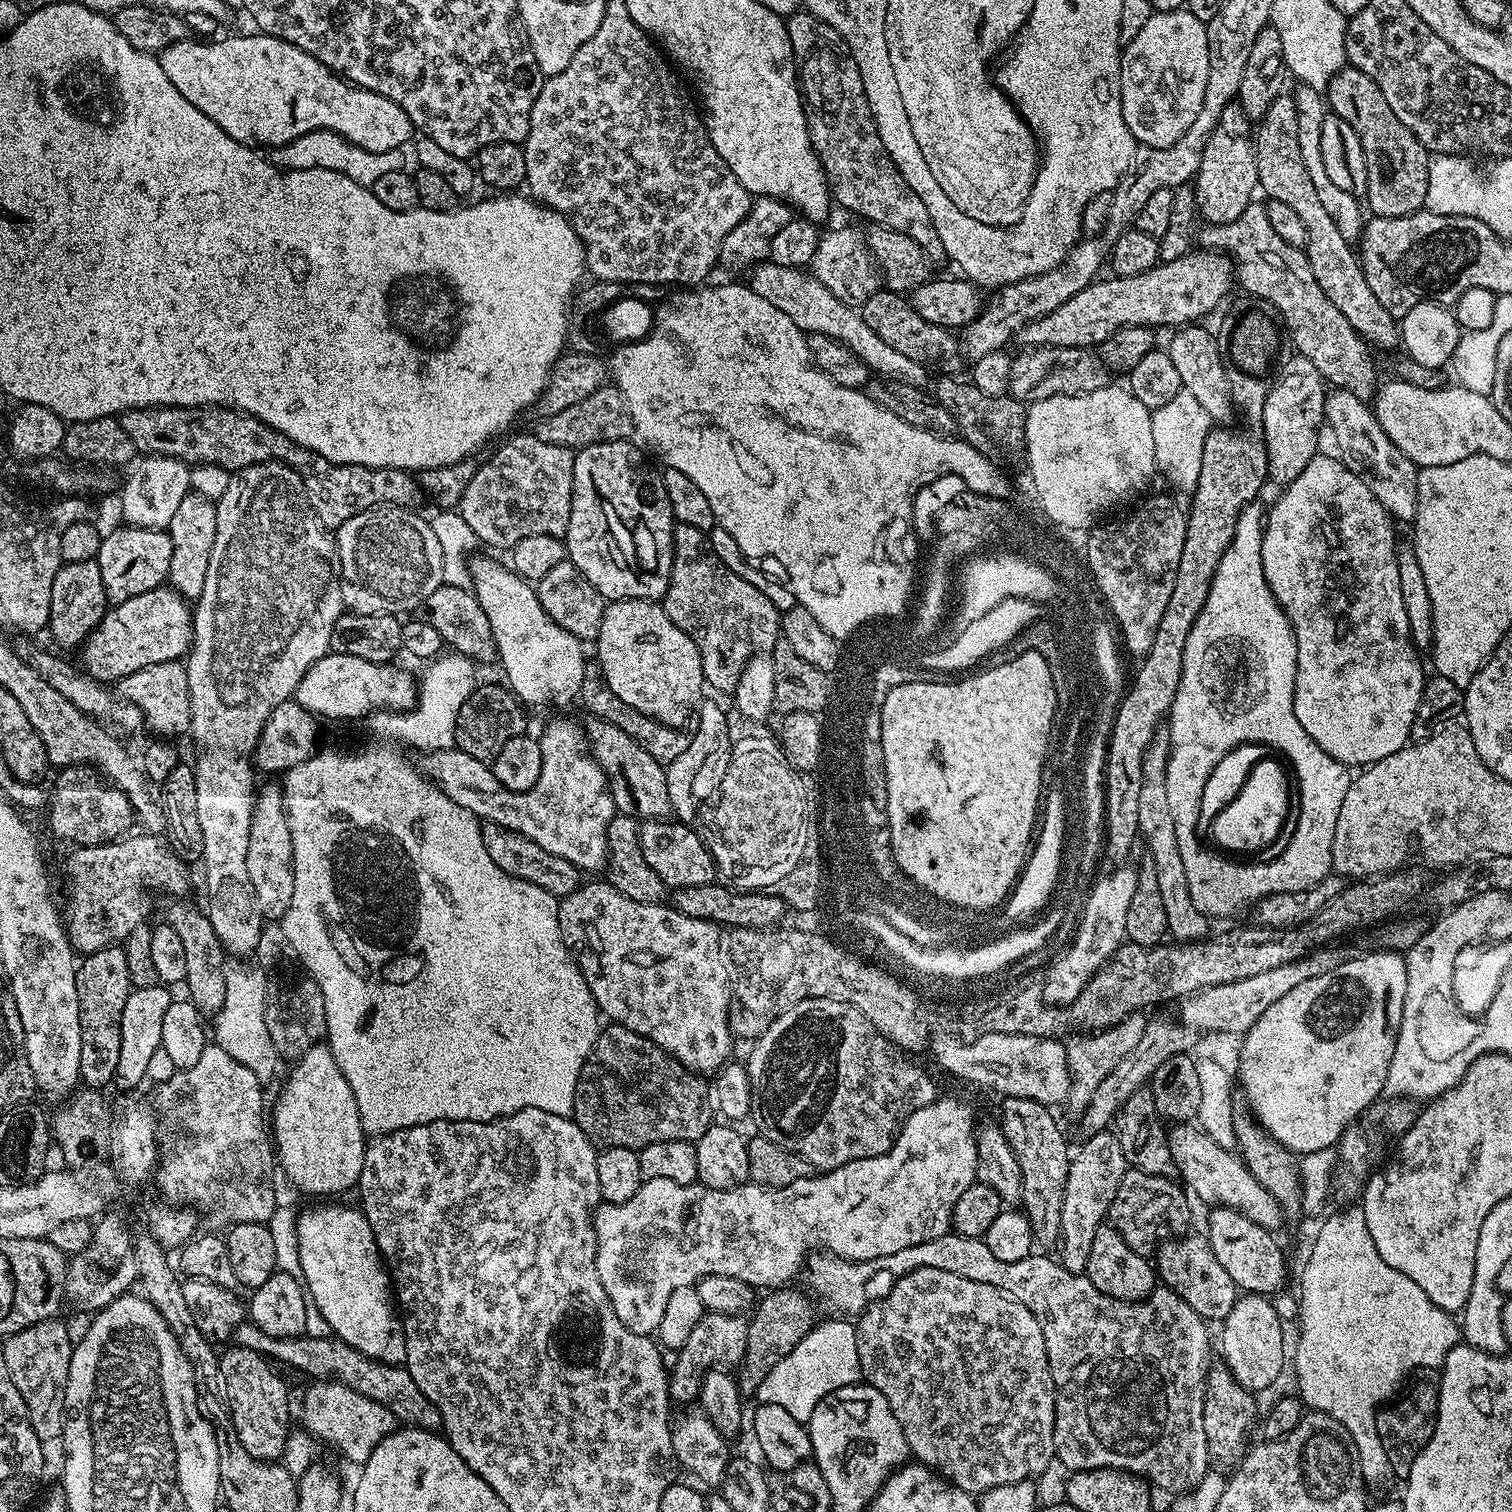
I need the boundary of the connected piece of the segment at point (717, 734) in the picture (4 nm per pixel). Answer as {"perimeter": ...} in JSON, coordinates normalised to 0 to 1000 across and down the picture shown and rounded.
{"perimeter":[[[466,462],[462,466],[460,476],[460,485],[458,483],[455,488],[455,493],[446,504],[440,508],[440,522],[443,522],[443,533],[444,540],[450,545],[457,546],[461,542],[462,538],[464,534],[462,520],[465,515],[470,503],[476,499],[477,501],[481,501],[485,492],[481,485],[481,471],[476,469],[472,464]]]}

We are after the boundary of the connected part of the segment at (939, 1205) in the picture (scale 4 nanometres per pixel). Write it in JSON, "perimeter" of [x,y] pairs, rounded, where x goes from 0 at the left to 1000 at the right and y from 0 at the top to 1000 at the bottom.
{"perimeter":[[[622,724],[615,731],[610,731],[610,734],[604,734],[602,739],[597,745],[591,758],[586,761],[586,763],[581,763],[578,766],[563,767],[562,769],[553,772],[550,775],[543,774],[530,779],[528,782],[522,782],[519,786],[505,786],[503,783],[489,783],[483,787],[472,787],[465,783],[449,783],[443,782],[443,779],[433,779],[427,780],[423,784],[422,790],[417,792],[417,795],[411,796],[397,796],[392,802],[392,810],[394,817],[394,837],[396,845],[398,845],[398,853],[401,853],[401,858],[406,864],[406,869],[419,882],[428,884],[433,882],[438,874],[438,866],[440,866],[440,858],[449,852],[457,852],[465,844],[485,844],[500,853],[510,853],[514,851],[521,850],[525,844],[530,841],[533,831],[538,827],[547,827],[551,831],[556,831],[558,833],[577,833],[584,831],[594,829],[594,827],[599,827],[602,824],[607,824],[610,821],[615,821],[621,817],[628,817],[630,812],[630,798],[634,792],[639,788],[639,784],[646,782],[646,780],[646,749],[643,743],[643,735],[635,728],[630,725]]]}

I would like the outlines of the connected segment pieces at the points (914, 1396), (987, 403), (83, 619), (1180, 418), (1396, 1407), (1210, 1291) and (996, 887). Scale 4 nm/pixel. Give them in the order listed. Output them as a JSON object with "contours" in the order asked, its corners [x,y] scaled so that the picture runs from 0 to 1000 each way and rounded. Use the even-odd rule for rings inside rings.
{"contours":[[[[634,844],[632,846],[632,849],[626,849],[622,852],[628,852],[628,853],[622,853],[622,854],[618,854],[615,856],[615,858],[612,858],[612,861],[610,864],[602,864],[601,866],[601,872],[595,872],[595,870],[589,870],[587,866],[585,865],[585,870],[582,870],[583,868],[581,868],[581,865],[578,866],[579,869],[569,868],[567,872],[565,874],[566,877],[566,887],[567,888],[567,898],[569,899],[569,909],[578,919],[581,919],[583,922],[583,925],[586,925],[586,927],[589,930],[589,933],[591,935],[591,938],[594,938],[594,943],[597,943],[597,948],[599,948],[599,954],[601,954],[601,961],[608,968],[616,971],[617,974],[622,974],[624,978],[628,979],[631,983],[634,983],[636,985],[642,987],[644,988],[647,988],[649,987],[654,987],[656,984],[660,983],[665,983],[666,981],[673,981],[677,979],[683,979],[688,976],[692,972],[695,968],[697,968],[697,964],[698,962],[698,957],[697,956],[697,940],[698,940],[698,917],[696,913],[696,907],[693,905],[693,896],[692,896],[692,885],[689,882],[689,877],[687,874],[687,872],[684,868],[681,867],[679,864],[676,864],[676,861],[673,861],[667,855],[660,853],[657,851],[655,851],[652,848],[644,848],[642,845],[636,845]],[[589,873],[593,873],[591,877],[589,877]]],[[[624,249],[618,254],[618,261],[626,271],[631,276],[634,288],[642,295],[644,295],[655,306],[659,307],[665,311],[669,310],[675,310],[679,306],[679,294],[678,292],[679,287],[679,275],[679,269],[677,265],[665,261],[663,262],[655,262],[649,261],[647,255],[642,253],[637,254],[635,251],[629,251]]],[[[56,370],[43,371],[36,381],[34,396],[31,413],[36,418],[38,427],[41,429],[54,428],[59,419],[64,415],[73,401],[67,386],[67,375],[63,370]]],[[[781,258],[771,269],[764,271],[765,309],[778,323],[788,324],[791,322],[792,311],[795,311],[795,295],[803,279],[795,271],[790,261]]],[[[947,905],[938,905],[931,913],[928,920],[920,927],[920,929],[921,934],[913,933],[911,936],[910,945],[914,951],[914,957],[915,957],[918,962],[920,973],[923,976],[924,974],[926,978],[929,978],[931,976],[934,965],[938,962],[940,962],[943,954],[946,954],[946,951],[950,945],[950,936],[951,935],[951,930],[952,929],[952,909]]],[[[786,817],[769,821],[767,823],[765,833],[763,831],[767,849],[776,853],[776,856],[779,856],[779,858],[782,858],[782,861],[784,861],[784,864],[787,864],[787,866],[790,866],[798,874],[809,874],[813,866],[816,866],[816,861],[819,859],[818,851],[813,843],[808,840],[808,835],[806,835],[798,817]]],[[[683,430],[675,431],[667,435],[659,442],[653,442],[637,448],[634,454],[617,454],[614,452],[602,451],[593,453],[583,466],[583,499],[586,509],[586,525],[587,526],[587,546],[589,555],[593,556],[594,571],[598,571],[600,577],[603,577],[609,586],[617,587],[621,593],[627,593],[632,598],[657,598],[663,587],[667,587],[668,578],[672,573],[681,568],[681,559],[687,548],[687,538],[688,536],[685,526],[685,519],[688,519],[688,498],[690,497],[690,484],[693,484],[693,476],[696,476],[696,454],[694,440],[689,433]]]]}

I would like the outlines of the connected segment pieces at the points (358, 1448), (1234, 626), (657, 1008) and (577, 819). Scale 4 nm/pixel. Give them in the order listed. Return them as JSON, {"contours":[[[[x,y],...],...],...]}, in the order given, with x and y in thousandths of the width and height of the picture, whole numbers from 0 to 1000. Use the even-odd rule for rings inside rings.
{"contours":[[[[219,911],[212,912],[203,916],[204,921],[201,923],[201,942],[202,946],[210,953],[215,952],[221,955],[224,960],[235,970],[239,970],[247,962],[250,954],[262,946],[262,937],[253,927],[247,927],[247,925],[242,925],[242,922],[237,922],[231,915],[226,915]]],[[[829,332],[825,333],[820,339],[820,342],[817,346],[816,351],[816,356],[813,358],[813,361],[811,364],[811,366],[808,366],[808,372],[806,372],[806,377],[802,383],[800,388],[800,393],[798,396],[798,401],[795,401],[795,403],[792,406],[792,409],[790,411],[790,414],[787,417],[787,422],[784,422],[784,430],[782,433],[782,448],[779,451],[779,459],[775,465],[774,472],[774,477],[772,479],[772,484],[775,490],[775,496],[772,501],[771,507],[771,528],[774,530],[774,538],[776,540],[776,552],[779,552],[779,563],[782,565],[782,573],[784,573],[784,586],[787,586],[787,594],[790,597],[790,599],[792,599],[792,602],[796,603],[800,607],[804,606],[815,606],[819,601],[823,601],[827,597],[830,597],[837,594],[840,591],[851,591],[851,590],[860,590],[864,587],[868,587],[872,582],[875,582],[876,579],[882,576],[881,573],[881,558],[882,557],[882,546],[885,544],[885,536],[888,536],[888,528],[890,528],[890,522],[893,518],[892,509],[888,504],[885,504],[880,499],[877,499],[877,496],[874,496],[874,493],[869,491],[861,481],[861,478],[858,478],[858,475],[856,471],[856,456],[857,456],[857,423],[856,422],[856,417],[854,413],[852,410],[851,405],[847,403],[846,398],[843,396],[843,393],[840,390],[840,388],[836,382],[835,377],[835,356],[836,355],[836,345],[837,343],[837,337],[833,336],[833,333]]],[[[384,584],[370,595],[370,619],[384,639],[384,643],[393,657],[395,667],[404,677],[414,679],[425,687],[435,690],[456,709],[473,710],[482,703],[485,686],[481,679],[483,646],[476,633],[477,614],[469,610],[456,607],[441,597],[428,598],[414,594],[406,585]]],[[[365,476],[360,481],[360,485],[356,485],[357,495],[358,496],[358,512],[356,512],[356,517],[353,517],[353,520],[351,520],[351,522],[347,524],[338,524],[335,522],[335,520],[332,520],[332,517],[329,517],[329,515],[327,515],[325,507],[321,503],[316,501],[311,501],[311,499],[308,499],[303,494],[292,495],[290,497],[283,497],[281,499],[280,505],[282,513],[284,514],[288,521],[292,521],[295,525],[295,528],[298,528],[298,530],[303,530],[303,533],[306,533],[308,536],[311,536],[311,538],[313,538],[315,542],[323,545],[329,545],[335,549],[340,549],[343,552],[345,552],[348,554],[351,554],[353,557],[356,557],[356,560],[358,560],[358,562],[364,562],[364,565],[369,565],[369,567],[374,567],[374,570],[377,570],[380,573],[384,575],[384,577],[394,577],[400,573],[402,570],[402,547],[405,540],[408,539],[407,531],[405,530],[405,524],[402,518],[402,513],[397,509],[397,505],[390,497],[390,490],[388,489],[387,485],[384,484],[376,476]]]]}

